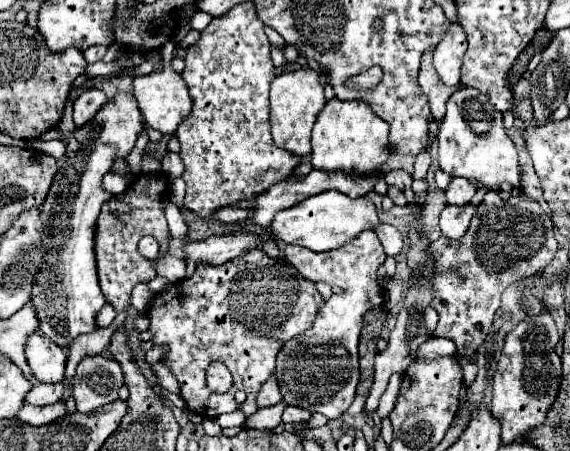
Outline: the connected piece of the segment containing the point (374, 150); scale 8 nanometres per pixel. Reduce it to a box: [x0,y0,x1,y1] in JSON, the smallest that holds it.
[311,98,389,174]

